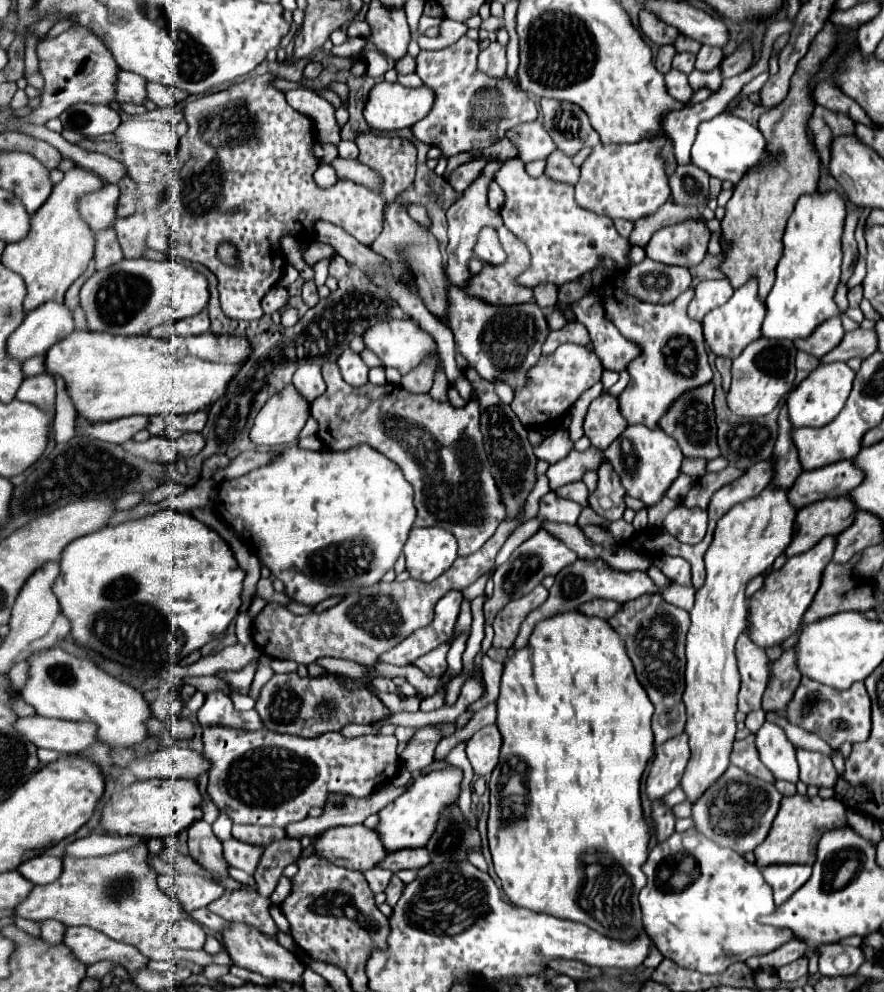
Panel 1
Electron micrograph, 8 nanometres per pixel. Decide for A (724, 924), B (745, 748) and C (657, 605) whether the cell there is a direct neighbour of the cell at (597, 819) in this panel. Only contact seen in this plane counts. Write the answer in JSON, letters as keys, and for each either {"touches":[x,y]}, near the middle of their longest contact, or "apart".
{"A":{"touches":[640,890]},"B":"apart","C":{"touches":[636,677]}}

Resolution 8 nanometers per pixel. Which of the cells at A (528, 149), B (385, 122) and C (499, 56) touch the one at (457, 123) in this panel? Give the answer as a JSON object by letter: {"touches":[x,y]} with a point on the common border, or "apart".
{"A":{"touches":[520,124]},"B":{"touches":[434,97]},"C":{"touches":[485,73]}}

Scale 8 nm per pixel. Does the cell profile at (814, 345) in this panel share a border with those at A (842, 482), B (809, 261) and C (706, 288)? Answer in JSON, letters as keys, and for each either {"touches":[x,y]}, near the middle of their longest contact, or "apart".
{"A":"apart","B":{"touches":[816,328]},"C":"apart"}

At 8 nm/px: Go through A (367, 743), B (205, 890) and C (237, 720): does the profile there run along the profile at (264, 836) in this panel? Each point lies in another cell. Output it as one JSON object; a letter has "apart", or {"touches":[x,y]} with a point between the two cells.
{"A":{"touches":[259,825]},"B":"apart","C":"apart"}

